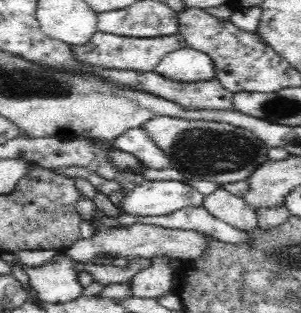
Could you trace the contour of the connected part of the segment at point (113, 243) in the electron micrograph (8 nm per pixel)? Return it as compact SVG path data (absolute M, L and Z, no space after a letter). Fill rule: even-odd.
M83 194L79 195L76 209L80 213L82 222L86 220L87 222L93 222L97 226L97 234L94 238L74 241L72 246L66 249L68 255L77 263L95 263L96 256L100 256L100 254L119 255L126 258L127 262L136 257L149 258L151 260L153 256L158 255L164 255L169 259L178 258L184 261L192 261L204 256L204 252L208 248L206 240L212 240L212 237L196 230L180 230L148 224L134 224L122 229L98 227L98 221L96 221L98 209L94 206L93 201L86 198Z

